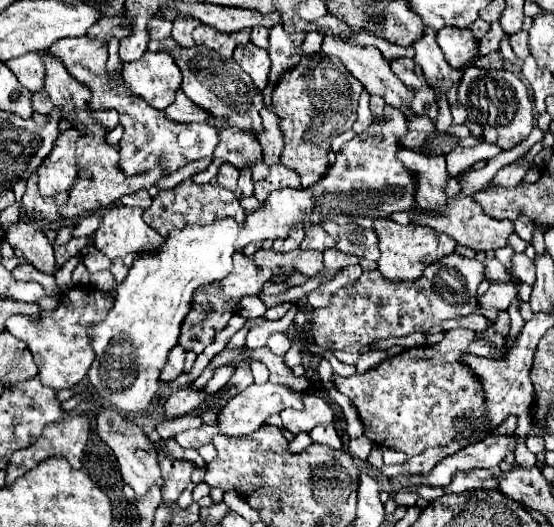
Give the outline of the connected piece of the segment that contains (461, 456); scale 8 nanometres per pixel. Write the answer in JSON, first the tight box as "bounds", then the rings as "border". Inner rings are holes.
{"bounds":[390,434,518,492],"border":[[[490,434],[482,442],[468,444],[466,448],[458,450],[452,456],[446,456],[442,462],[436,464],[436,468],[430,472],[430,476],[422,480],[414,478],[392,478],[390,492],[402,492],[410,484],[430,484],[430,486],[446,486],[450,484],[450,476],[458,470],[470,470],[470,468],[494,468],[500,466],[500,462],[516,450],[518,438],[516,436],[500,436]]]}

